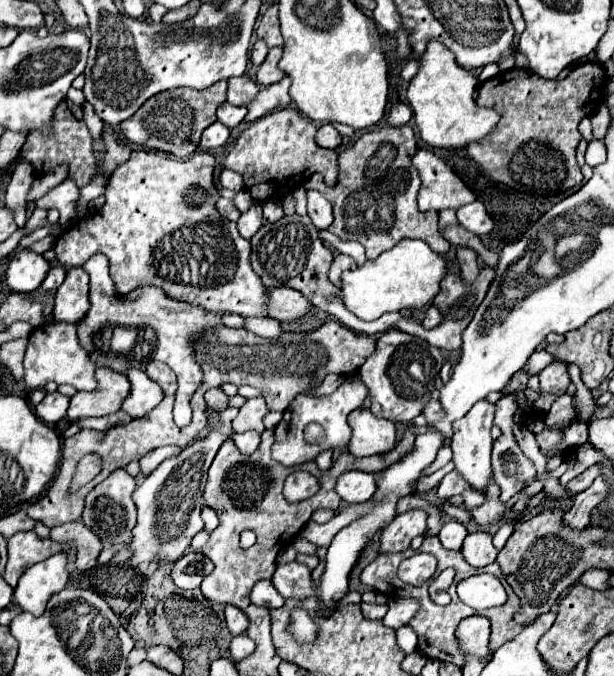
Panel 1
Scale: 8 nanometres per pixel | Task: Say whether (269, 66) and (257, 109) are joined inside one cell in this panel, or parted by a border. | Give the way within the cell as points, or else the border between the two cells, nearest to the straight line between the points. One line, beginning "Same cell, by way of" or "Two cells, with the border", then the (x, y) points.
Two cells, with the border (261, 87), (268, 87), (272, 84), (276, 84), (276, 82), (280, 82), (280, 80), (283, 80), (287, 75)

